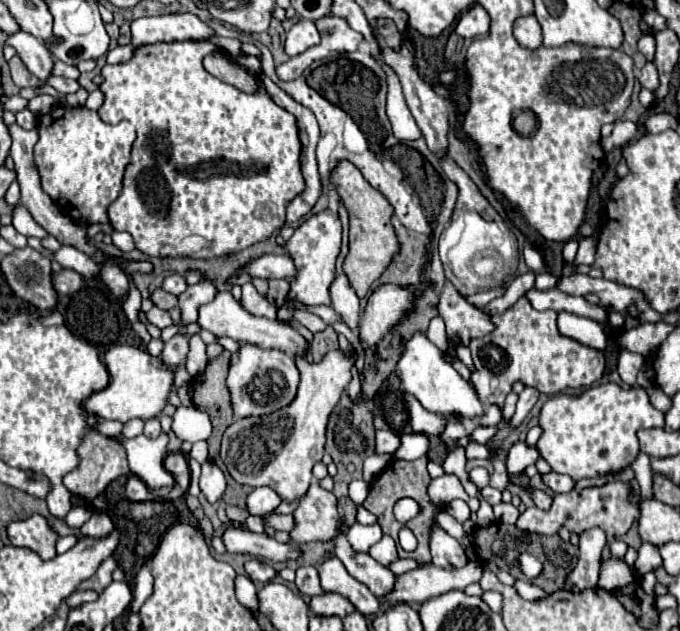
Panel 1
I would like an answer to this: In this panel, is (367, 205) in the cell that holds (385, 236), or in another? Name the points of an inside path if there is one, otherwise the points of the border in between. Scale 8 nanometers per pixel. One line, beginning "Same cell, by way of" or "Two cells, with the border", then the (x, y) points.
Same cell, by way of (371, 221)

